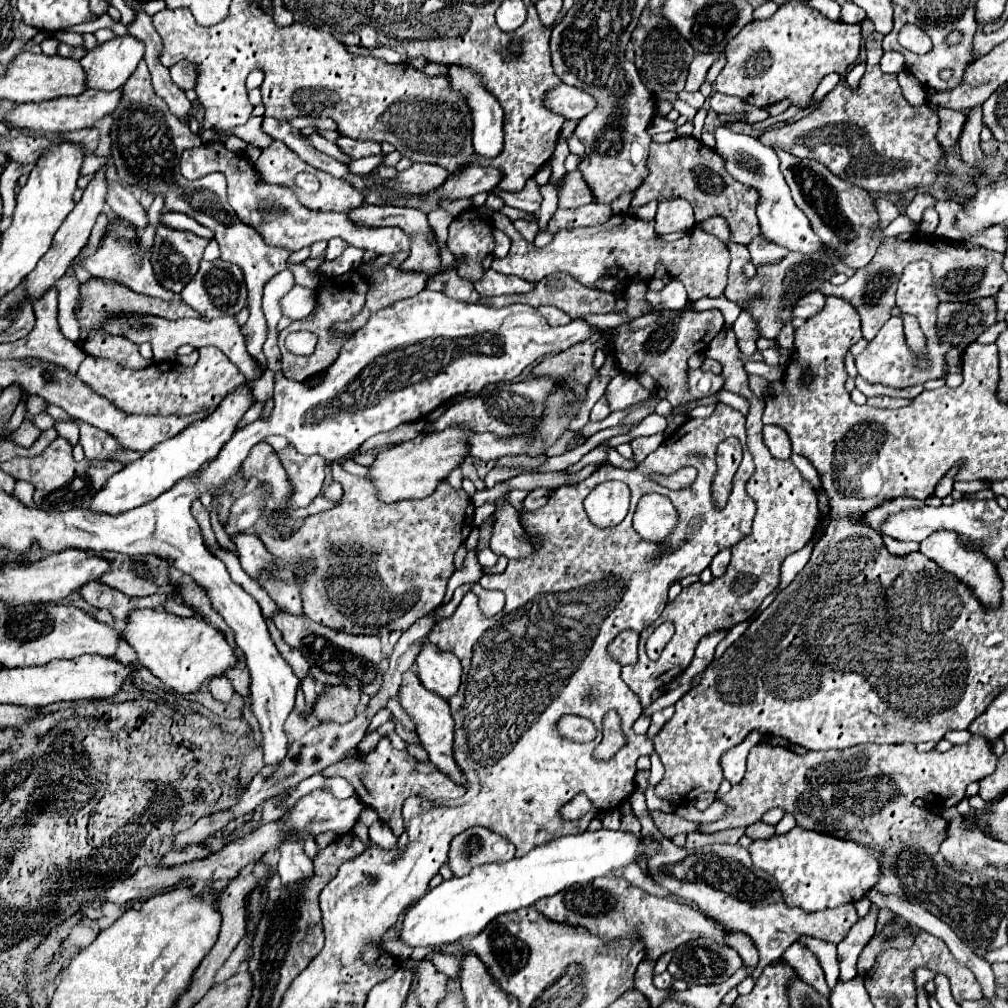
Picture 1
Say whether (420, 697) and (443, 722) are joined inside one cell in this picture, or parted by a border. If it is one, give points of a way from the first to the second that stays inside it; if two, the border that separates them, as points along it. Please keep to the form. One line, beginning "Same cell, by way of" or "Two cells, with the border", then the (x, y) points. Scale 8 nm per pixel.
Same cell, by way of (432, 718)

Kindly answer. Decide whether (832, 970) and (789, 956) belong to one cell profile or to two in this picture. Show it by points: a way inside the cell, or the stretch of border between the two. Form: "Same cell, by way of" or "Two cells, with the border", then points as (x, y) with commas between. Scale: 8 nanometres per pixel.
Two cells, with the border (800, 941), (803, 943), (804, 947), (808, 947), (809, 950), (813, 951), (813, 954), (817, 955), (821, 968), (823, 969), (827, 984), (831, 989)

